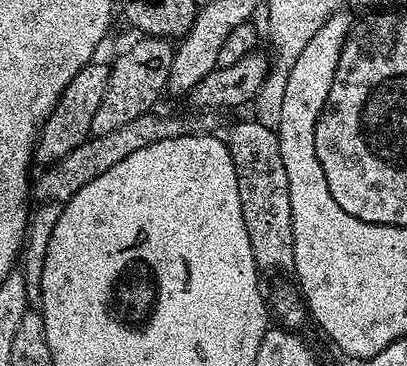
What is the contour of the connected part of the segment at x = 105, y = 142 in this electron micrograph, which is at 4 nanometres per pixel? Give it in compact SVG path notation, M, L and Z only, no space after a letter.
M152 111L145 115L137 115L130 123L116 127L106 135L92 135L81 143L81 147L73 147L65 159L46 166L43 174L33 181L33 197L39 203L65 203L85 187L85 183L93 183L97 175L105 175L109 167L121 163L121 159L133 155L133 151L141 151L141 147L149 147L149 143L161 143L165 139L188 137L194 133L214 134L215 129L222 123L224 114L219 111L190 111L179 113L174 117L171 113Z

